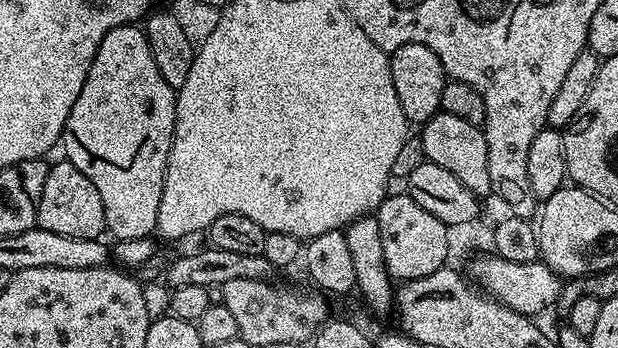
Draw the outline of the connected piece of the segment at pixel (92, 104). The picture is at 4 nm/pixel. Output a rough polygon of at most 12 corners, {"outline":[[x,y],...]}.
{"outline":[[143,28],[102,39],[63,156],[116,241],[156,233],[176,126]]}

